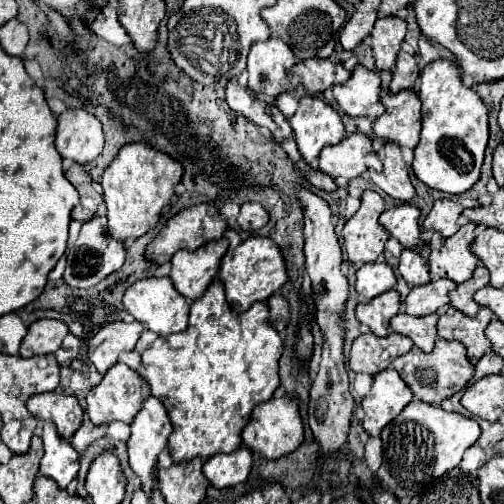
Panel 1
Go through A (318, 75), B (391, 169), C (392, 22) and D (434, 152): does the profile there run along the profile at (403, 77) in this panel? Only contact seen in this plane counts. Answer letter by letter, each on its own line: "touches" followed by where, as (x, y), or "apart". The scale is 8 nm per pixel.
A: apart
B: apart
C: touches (395, 60)
D: touches (417, 79)

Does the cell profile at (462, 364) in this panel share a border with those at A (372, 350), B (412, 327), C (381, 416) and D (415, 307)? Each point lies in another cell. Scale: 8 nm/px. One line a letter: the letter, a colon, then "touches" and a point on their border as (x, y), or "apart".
A: touches (401, 355)
B: touches (423, 350)
C: touches (403, 380)
D: apart

